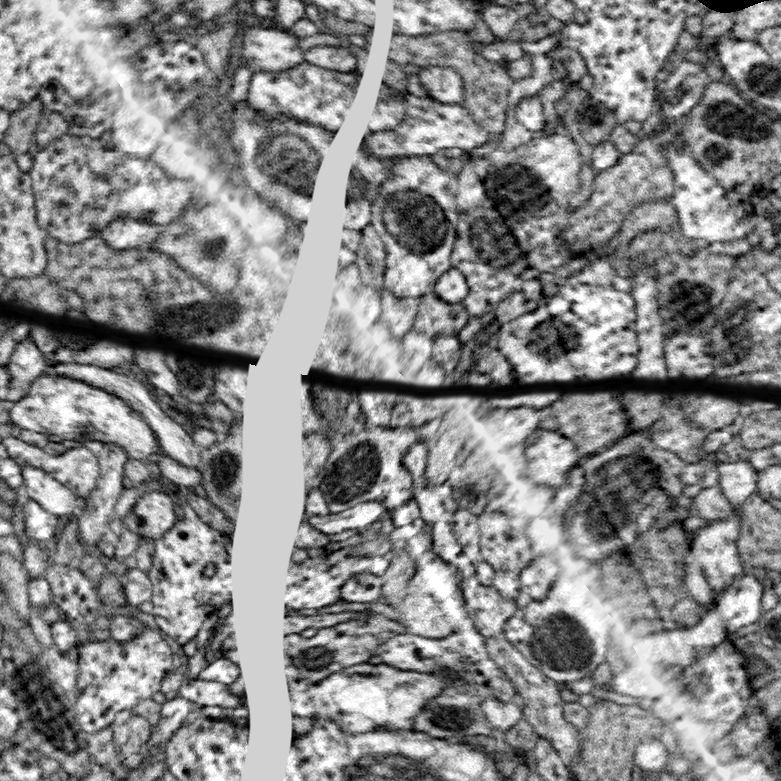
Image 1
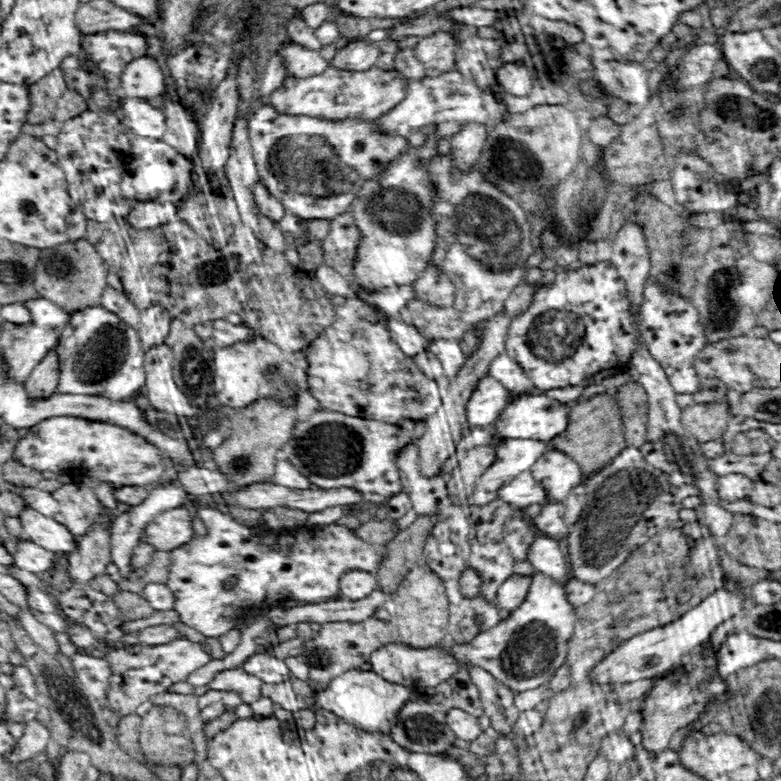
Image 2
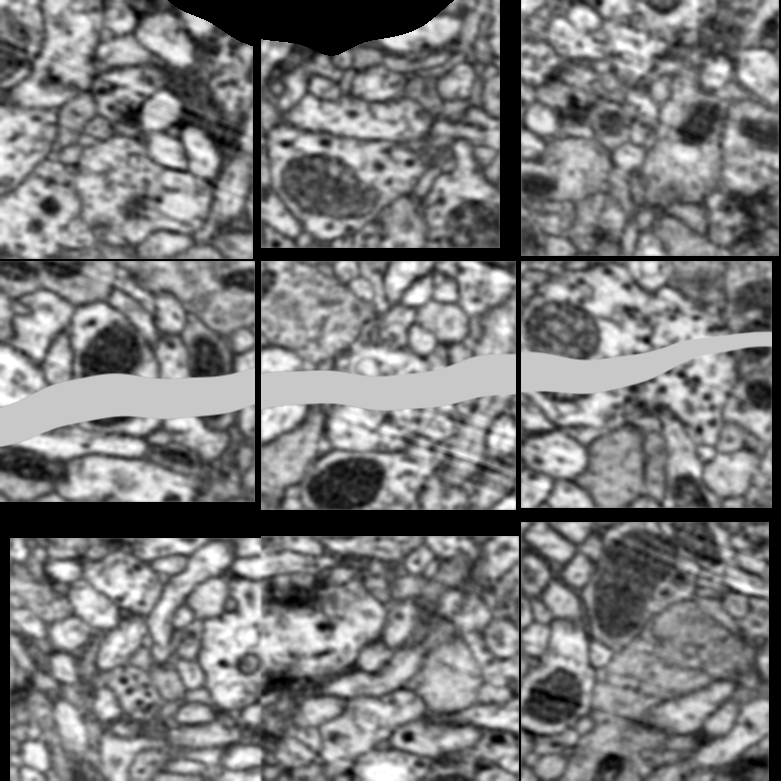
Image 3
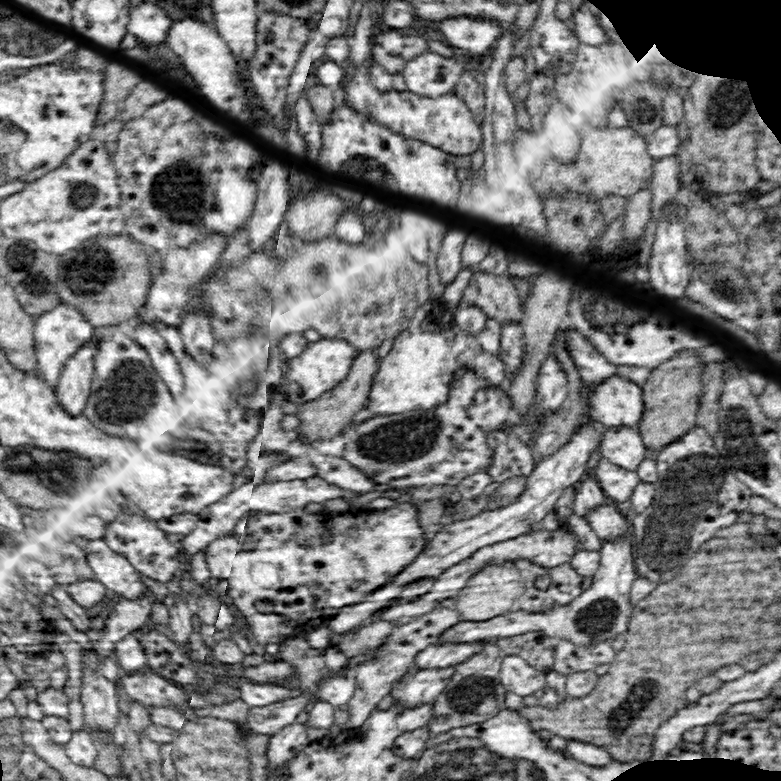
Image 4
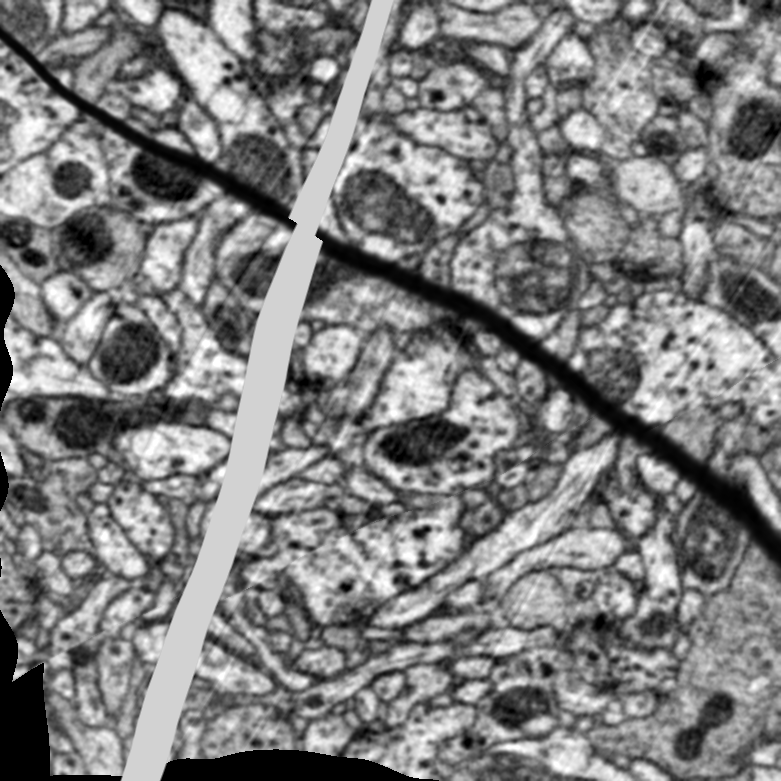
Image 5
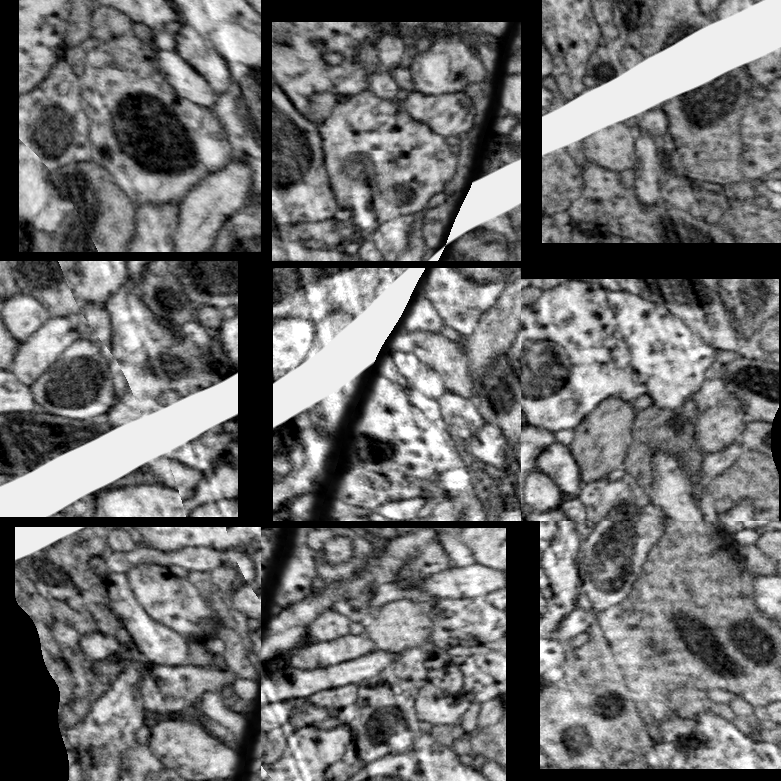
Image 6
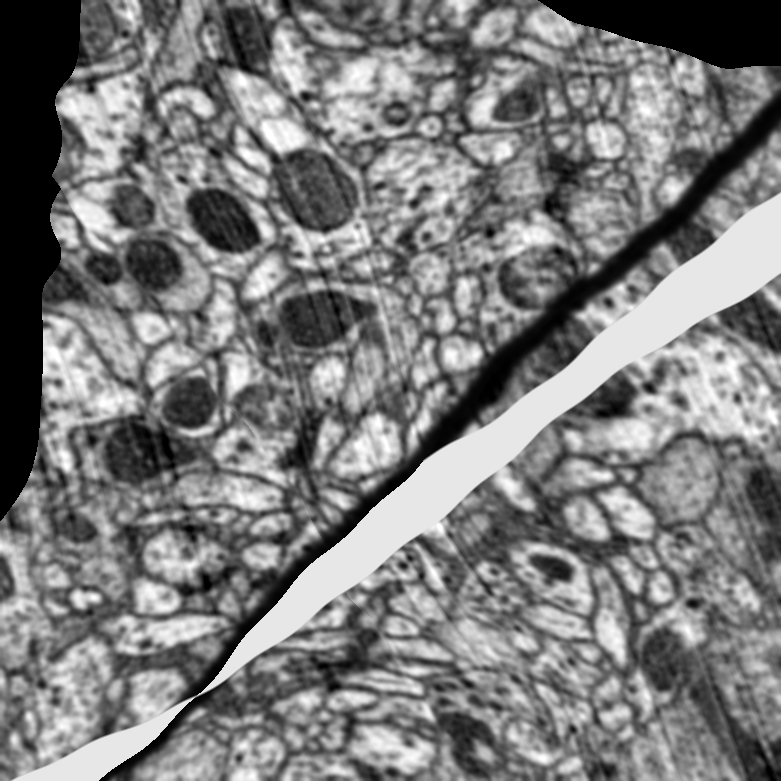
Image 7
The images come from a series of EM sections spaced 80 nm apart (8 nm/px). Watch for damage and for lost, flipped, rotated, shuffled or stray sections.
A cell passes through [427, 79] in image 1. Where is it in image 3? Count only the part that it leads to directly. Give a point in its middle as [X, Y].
[454, 85]

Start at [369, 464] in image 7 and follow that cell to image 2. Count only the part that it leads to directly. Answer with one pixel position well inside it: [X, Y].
[361, 374]

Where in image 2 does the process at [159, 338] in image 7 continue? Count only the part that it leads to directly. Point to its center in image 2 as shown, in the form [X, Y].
[24, 346]

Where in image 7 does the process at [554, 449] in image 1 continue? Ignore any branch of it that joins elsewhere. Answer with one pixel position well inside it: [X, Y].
[585, 519]

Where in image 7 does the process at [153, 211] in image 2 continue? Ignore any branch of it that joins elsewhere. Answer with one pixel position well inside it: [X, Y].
[211, 330]

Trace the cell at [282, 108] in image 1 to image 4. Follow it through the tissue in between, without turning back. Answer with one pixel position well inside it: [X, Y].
[447, 122]

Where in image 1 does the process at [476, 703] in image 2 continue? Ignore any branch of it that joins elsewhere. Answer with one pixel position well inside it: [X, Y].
[457, 714]

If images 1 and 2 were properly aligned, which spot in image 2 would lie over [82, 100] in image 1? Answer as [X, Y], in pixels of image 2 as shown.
[94, 84]

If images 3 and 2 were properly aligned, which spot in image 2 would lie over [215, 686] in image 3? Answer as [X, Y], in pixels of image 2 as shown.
[193, 611]

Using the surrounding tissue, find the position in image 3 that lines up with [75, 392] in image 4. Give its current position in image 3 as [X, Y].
[63, 361]

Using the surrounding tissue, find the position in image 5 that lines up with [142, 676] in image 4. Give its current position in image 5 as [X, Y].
[153, 630]

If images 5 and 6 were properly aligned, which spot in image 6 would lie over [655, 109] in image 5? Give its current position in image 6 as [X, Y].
[594, 40]

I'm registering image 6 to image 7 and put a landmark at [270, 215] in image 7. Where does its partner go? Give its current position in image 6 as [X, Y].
[219, 132]

